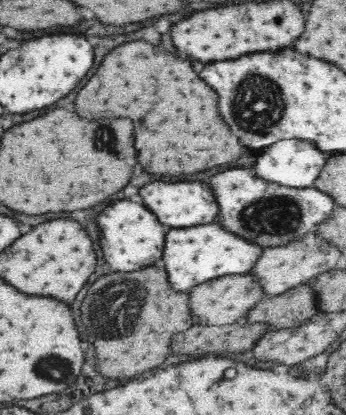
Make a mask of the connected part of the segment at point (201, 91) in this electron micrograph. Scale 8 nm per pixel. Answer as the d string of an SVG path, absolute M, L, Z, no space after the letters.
M132 41L112 49L90 81L78 91L74 107L76 115L88 121L128 117L134 123L138 163L154 175L192 175L240 157L240 139L224 127L216 107L216 95L192 71L190 61L180 61L170 53L158 53L146 41Z

